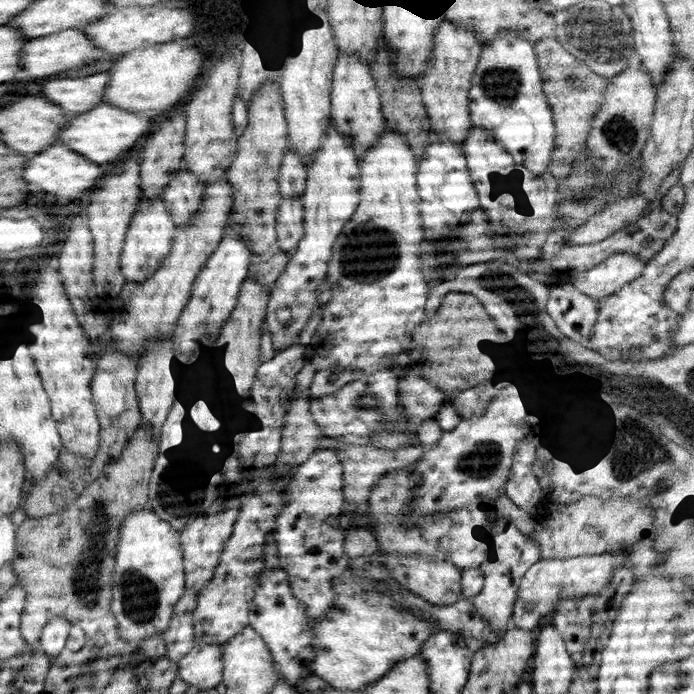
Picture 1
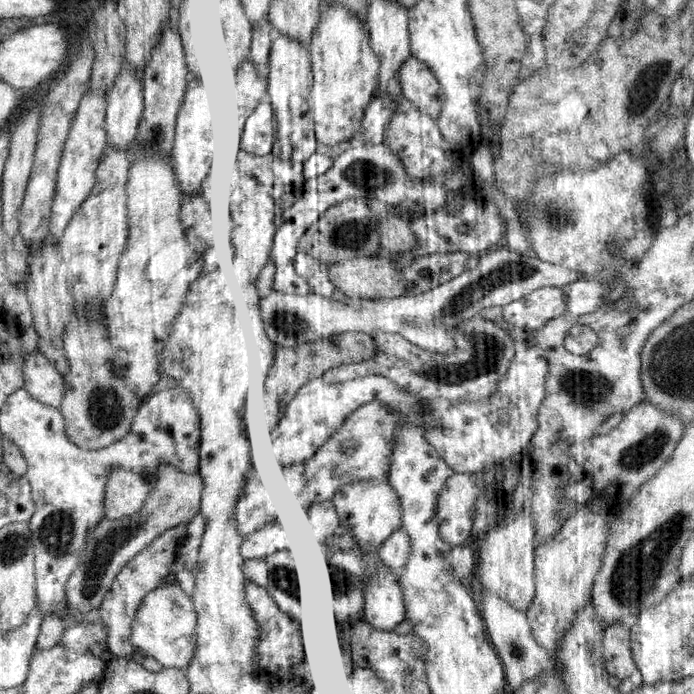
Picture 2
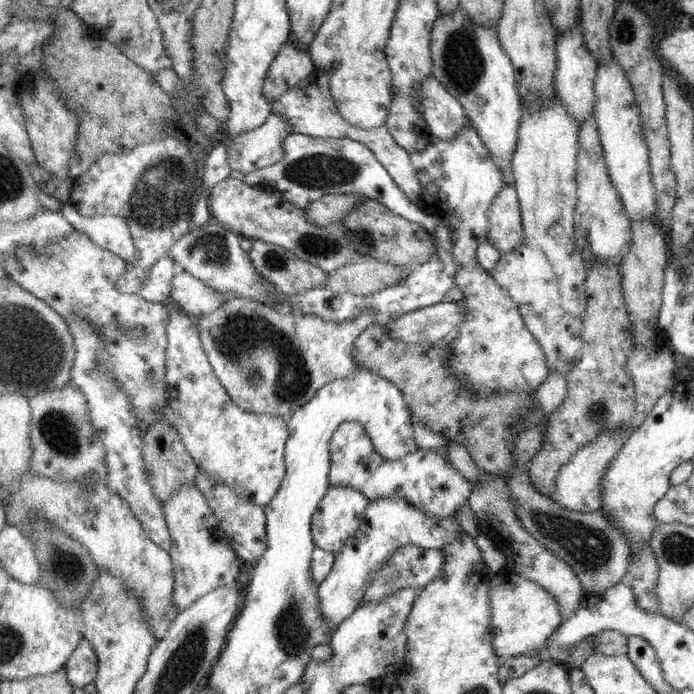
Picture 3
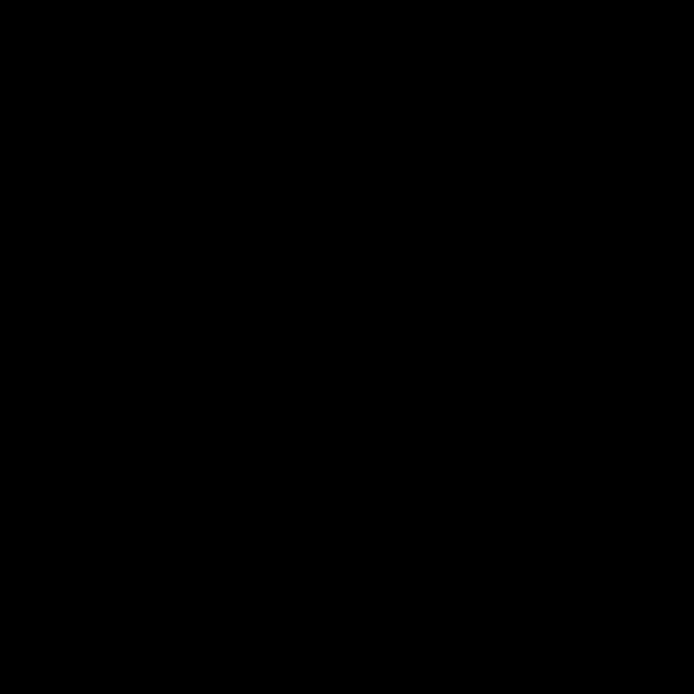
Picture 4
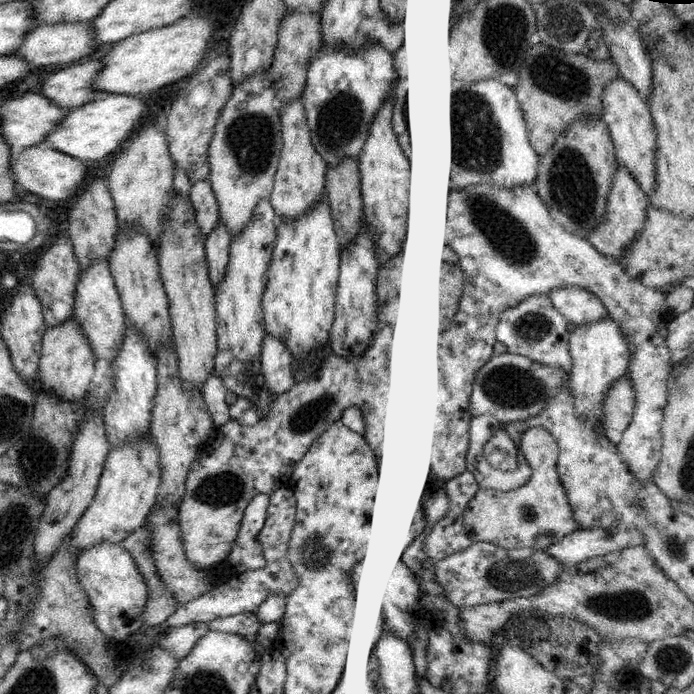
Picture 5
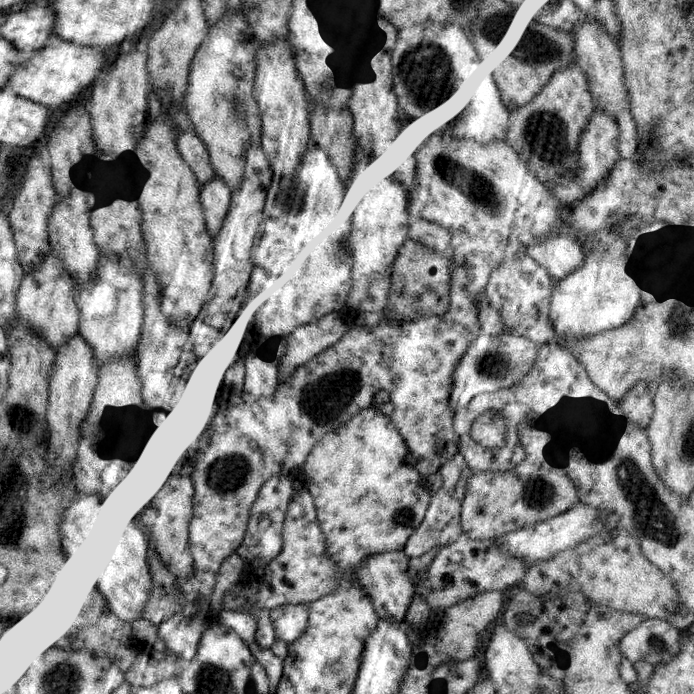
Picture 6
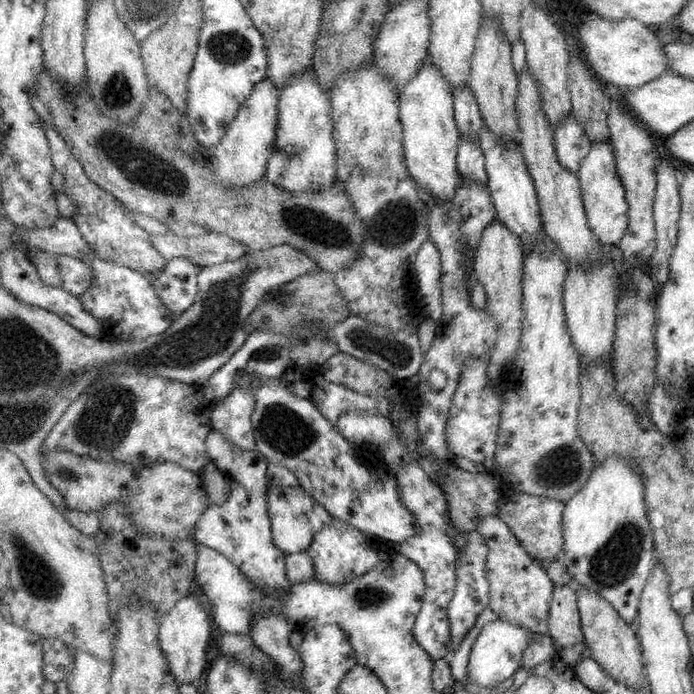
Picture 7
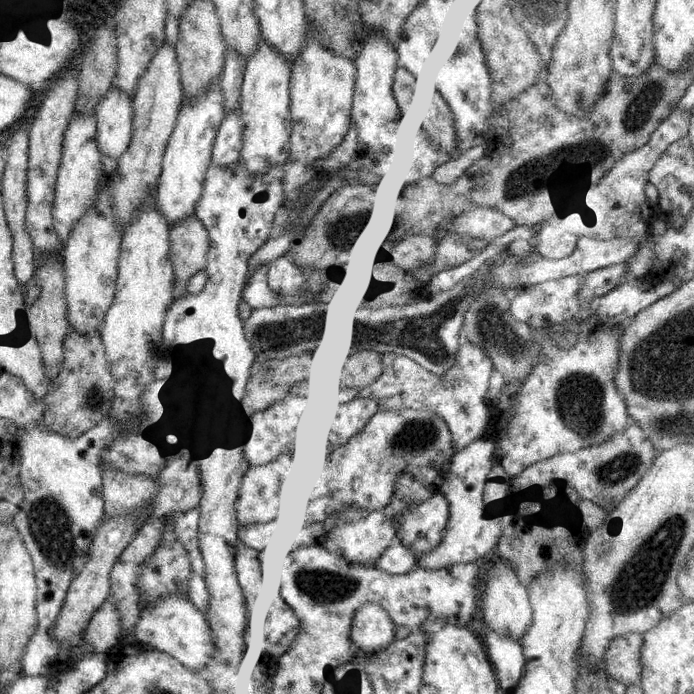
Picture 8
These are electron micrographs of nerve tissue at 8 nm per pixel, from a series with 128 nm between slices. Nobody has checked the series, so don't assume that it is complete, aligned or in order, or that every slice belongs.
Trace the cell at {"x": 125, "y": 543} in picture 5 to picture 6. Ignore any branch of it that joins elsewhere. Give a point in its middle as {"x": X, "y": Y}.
{"x": 164, "y": 600}

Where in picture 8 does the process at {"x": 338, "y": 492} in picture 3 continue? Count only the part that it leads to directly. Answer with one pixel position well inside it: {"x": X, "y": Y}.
{"x": 361, "y": 536}

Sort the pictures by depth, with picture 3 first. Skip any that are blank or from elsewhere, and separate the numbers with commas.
3, 2, 8, 7, 1, 6, 5

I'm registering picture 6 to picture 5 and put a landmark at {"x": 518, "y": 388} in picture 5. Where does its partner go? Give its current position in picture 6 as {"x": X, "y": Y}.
{"x": 511, "y": 366}

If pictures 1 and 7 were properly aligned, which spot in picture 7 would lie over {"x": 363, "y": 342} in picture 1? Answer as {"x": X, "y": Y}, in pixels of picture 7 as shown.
{"x": 384, "y": 320}

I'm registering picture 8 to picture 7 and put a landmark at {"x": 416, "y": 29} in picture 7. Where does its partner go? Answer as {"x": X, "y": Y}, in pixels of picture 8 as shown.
{"x": 276, "y": 37}

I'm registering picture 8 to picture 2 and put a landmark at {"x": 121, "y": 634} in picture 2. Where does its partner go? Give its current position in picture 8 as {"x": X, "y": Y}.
{"x": 124, "y": 622}

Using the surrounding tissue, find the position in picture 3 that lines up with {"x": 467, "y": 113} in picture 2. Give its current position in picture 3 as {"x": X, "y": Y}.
{"x": 227, "y": 115}

